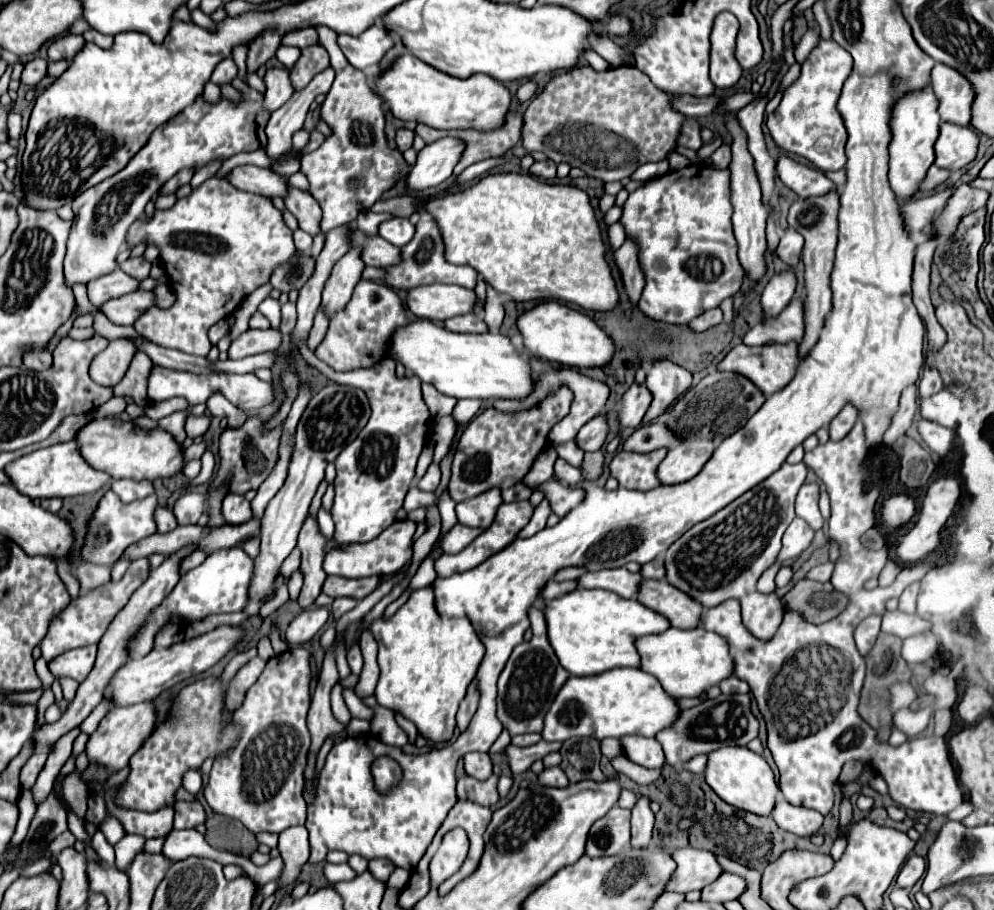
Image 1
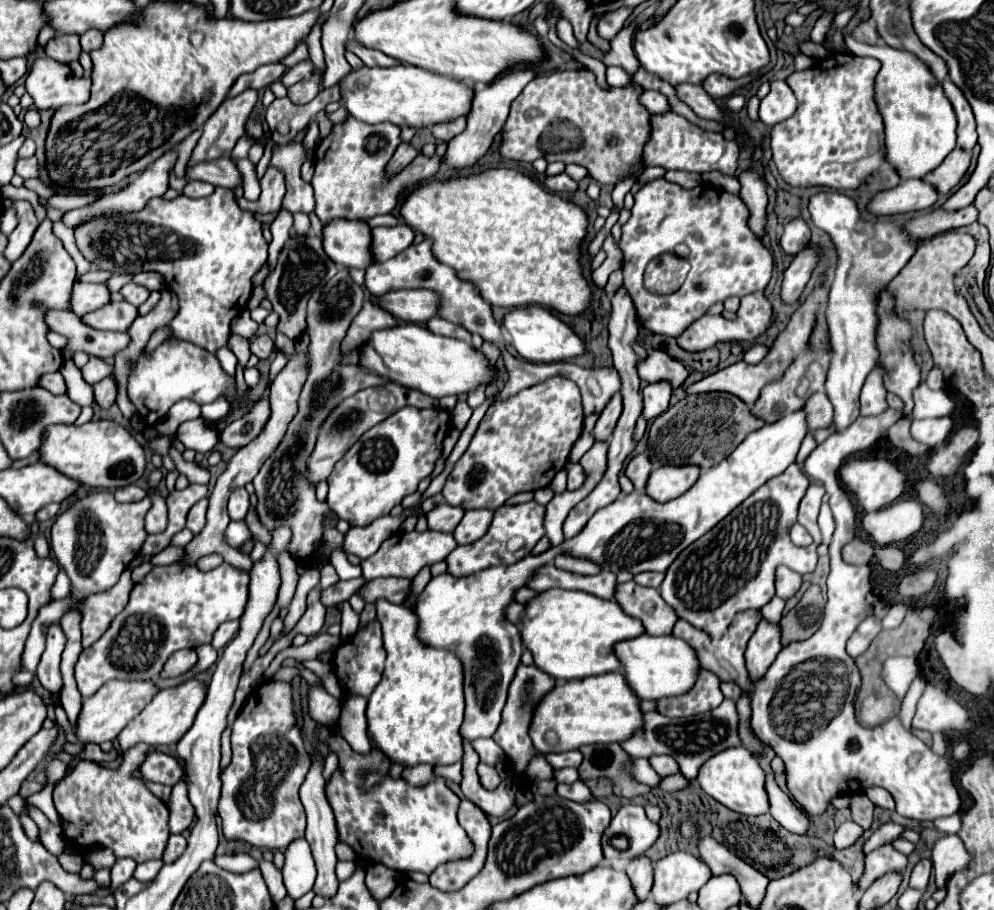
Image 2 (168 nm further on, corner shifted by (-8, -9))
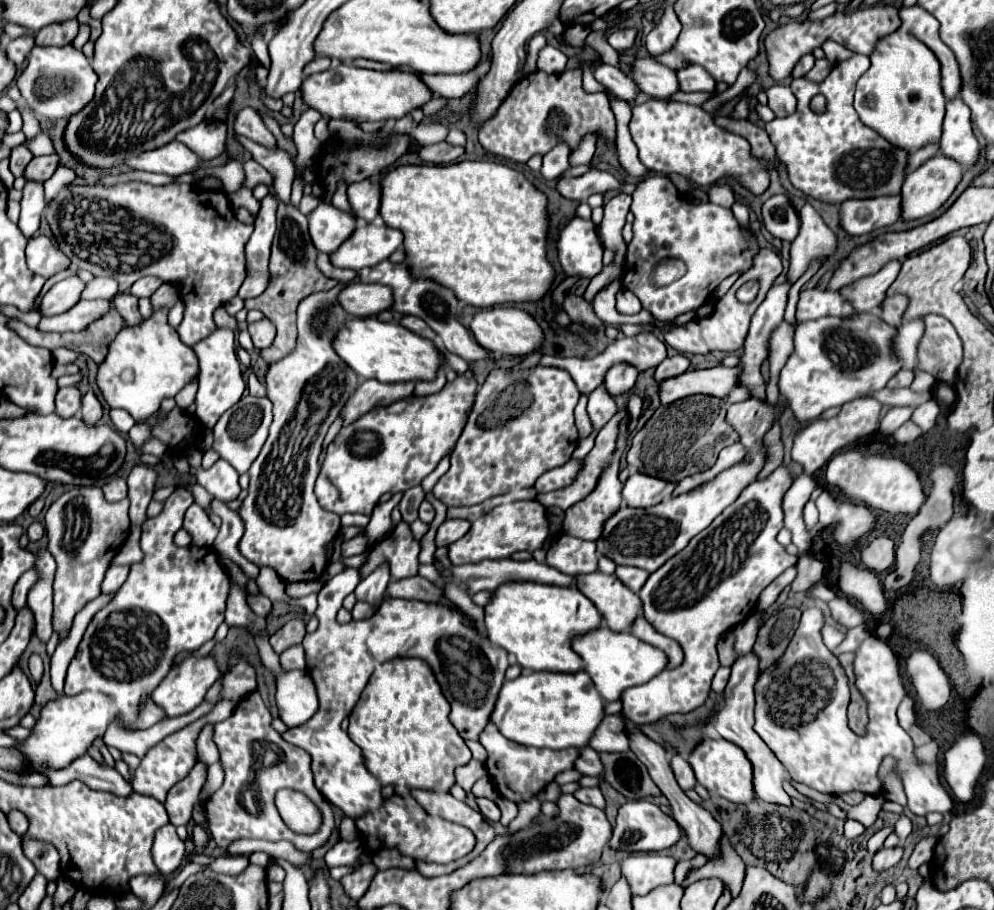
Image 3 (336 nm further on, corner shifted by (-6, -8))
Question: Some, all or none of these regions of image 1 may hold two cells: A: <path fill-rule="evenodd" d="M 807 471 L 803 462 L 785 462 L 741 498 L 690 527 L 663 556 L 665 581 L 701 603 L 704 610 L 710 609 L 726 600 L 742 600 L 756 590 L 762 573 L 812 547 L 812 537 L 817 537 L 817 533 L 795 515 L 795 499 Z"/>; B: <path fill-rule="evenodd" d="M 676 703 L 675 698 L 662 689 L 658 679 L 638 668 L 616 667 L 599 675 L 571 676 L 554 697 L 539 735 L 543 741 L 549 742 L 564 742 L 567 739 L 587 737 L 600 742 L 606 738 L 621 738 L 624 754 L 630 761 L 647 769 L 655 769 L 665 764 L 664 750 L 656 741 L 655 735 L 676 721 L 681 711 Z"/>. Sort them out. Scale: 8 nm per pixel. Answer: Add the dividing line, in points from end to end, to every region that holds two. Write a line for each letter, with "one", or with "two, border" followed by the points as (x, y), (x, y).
A: two, border (795, 516), (781, 536), (781, 546), (777, 554), (778, 562)
B: two, border (621, 738), (627, 734), (654, 738)

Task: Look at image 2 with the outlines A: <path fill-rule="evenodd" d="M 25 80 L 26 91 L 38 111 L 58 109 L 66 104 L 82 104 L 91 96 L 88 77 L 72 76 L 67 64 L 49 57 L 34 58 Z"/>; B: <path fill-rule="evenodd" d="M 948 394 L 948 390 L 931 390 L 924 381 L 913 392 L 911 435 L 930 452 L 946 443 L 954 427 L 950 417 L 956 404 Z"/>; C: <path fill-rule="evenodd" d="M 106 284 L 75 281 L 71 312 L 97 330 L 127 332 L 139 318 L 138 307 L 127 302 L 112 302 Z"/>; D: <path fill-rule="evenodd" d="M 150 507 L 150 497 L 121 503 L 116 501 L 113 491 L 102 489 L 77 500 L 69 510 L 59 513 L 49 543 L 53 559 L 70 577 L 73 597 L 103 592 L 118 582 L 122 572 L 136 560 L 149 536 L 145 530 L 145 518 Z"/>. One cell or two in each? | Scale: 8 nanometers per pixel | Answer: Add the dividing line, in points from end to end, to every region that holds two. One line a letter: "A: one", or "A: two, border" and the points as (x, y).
A: one
B: two, border (949, 417), (930, 417), (911, 418)
C: two, border (111, 301), (96, 309), (81, 316)
D: one

